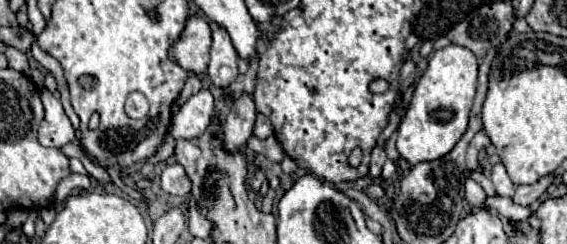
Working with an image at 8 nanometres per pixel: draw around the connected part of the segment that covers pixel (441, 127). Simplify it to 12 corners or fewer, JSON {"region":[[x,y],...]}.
{"region":[[438,49],[398,127],[416,165],[452,151],[468,127],[476,55]]}

